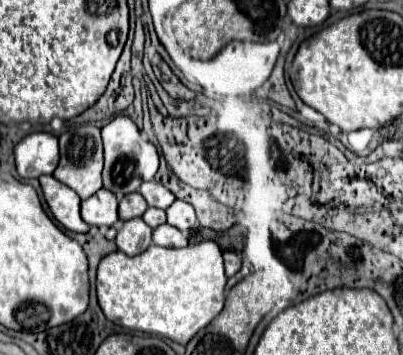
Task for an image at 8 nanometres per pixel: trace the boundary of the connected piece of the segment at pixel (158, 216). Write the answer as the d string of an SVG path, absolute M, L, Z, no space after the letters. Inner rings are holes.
M148 207L146 209L146 213L142 215L142 219L152 227L152 229L156 229L158 225L162 225L162 223L166 223L166 211L164 209L154 209L154 207Z

